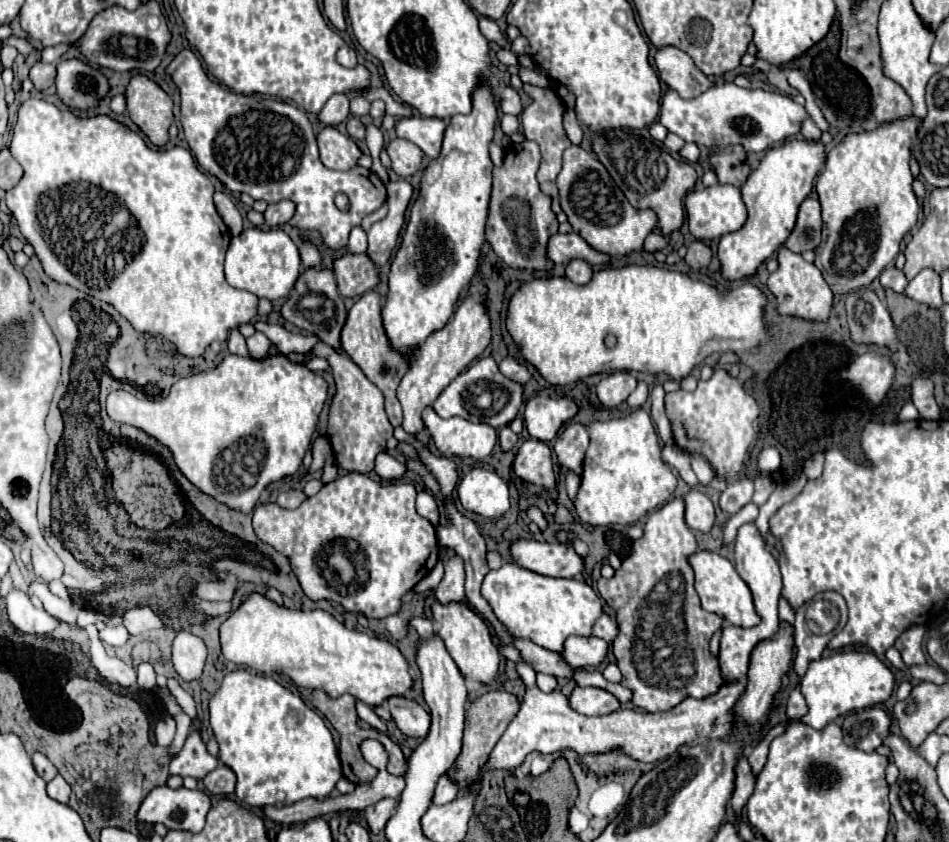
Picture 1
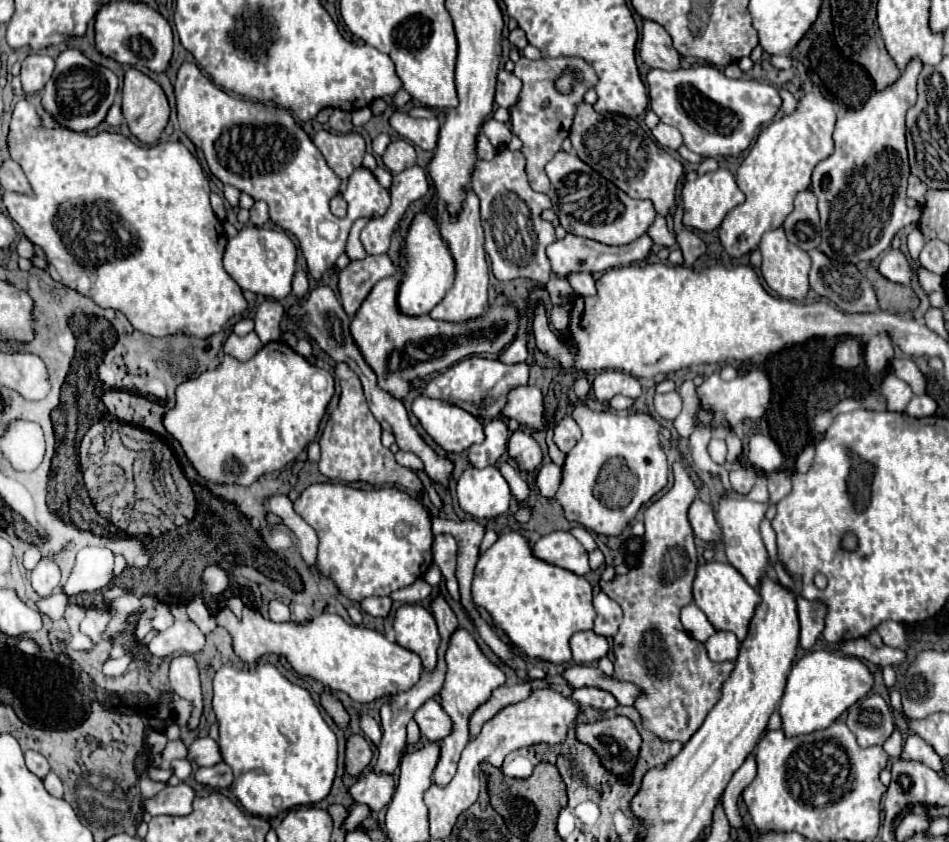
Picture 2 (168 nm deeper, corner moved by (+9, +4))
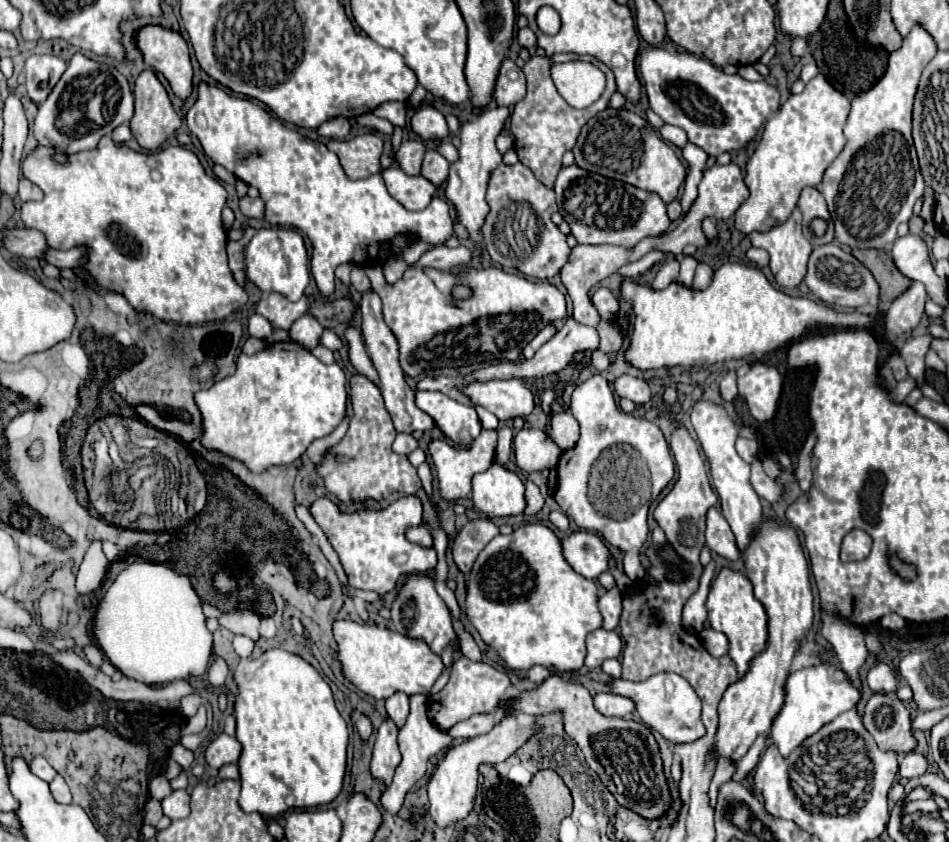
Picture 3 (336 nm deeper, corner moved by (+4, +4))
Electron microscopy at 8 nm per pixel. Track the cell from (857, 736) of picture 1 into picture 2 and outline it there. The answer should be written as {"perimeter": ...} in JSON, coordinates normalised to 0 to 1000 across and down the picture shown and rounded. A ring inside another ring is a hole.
{"perimeter":[[[916,824],[899,836],[893,846],[893,862],[907,886],[928,886],[943,865],[939,841],[926,824]]]}

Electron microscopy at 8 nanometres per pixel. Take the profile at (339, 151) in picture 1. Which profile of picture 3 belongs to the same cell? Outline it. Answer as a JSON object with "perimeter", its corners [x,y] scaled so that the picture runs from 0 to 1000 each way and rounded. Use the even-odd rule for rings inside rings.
{"perimeter":[[[394,157],[373,162],[369,166],[346,166],[344,173],[358,188],[358,195],[369,214],[379,214],[390,207],[403,204],[403,166]]]}

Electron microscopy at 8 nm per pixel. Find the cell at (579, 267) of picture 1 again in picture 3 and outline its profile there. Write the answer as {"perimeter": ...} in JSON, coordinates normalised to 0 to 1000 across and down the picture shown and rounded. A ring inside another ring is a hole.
{"perimeter":[[[630,342],[624,349],[624,361],[636,380],[647,380],[651,375],[651,356],[641,342]]]}

